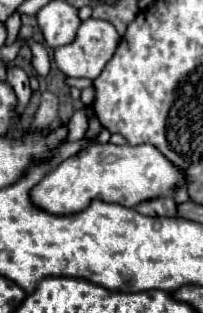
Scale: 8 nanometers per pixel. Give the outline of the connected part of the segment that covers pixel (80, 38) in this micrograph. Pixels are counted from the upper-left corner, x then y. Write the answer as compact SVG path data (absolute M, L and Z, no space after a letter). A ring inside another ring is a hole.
M89 18L81 24L75 42L55 48L55 62L65 76L95 80L115 54L119 40L109 22Z

